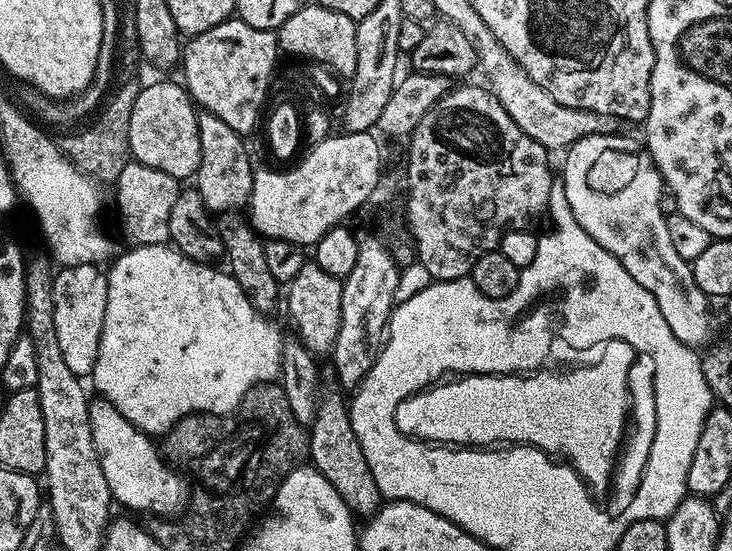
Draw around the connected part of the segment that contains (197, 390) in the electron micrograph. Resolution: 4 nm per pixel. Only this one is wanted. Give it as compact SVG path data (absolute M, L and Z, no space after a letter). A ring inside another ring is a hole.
M141 244L121 251L111 261L107 269L108 293L106 294L106 318L100 335L98 358L94 362L90 373L90 381L97 388L103 399L109 400L141 432L149 434L166 434L172 425L177 424L184 416L197 414L211 414L214 416L227 416L242 402L242 398L256 384L266 384L275 381L280 375L280 359L284 353L282 335L271 324L269 317L262 312L256 312L250 302L247 292L238 286L238 282L227 271L219 272L212 264L200 264L183 256L174 246L168 244Z

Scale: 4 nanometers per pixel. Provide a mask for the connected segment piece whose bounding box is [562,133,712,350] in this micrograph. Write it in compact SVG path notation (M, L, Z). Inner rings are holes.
M595 133L574 142L564 157L562 179L566 202L578 226L582 226L582 230L586 230L586 234L590 234L590 238L602 246L602 250L614 254L614 258L622 262L626 274L630 274L630 278L634 278L642 290L652 295L654 302L658 302L658 310L662 310L662 318L666 318L666 326L670 326L678 342L693 350L703 349L712 336L712 312L708 309L710 298L700 289L698 282L694 282L691 263L677 254L674 245L670 243L670 230L666 230L668 216L660 205L660 172L654 166L647 147L631 136Z

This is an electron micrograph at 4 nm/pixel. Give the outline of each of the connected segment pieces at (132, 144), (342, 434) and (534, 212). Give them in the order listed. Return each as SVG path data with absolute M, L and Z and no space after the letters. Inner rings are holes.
M160 80L157 84L148 84L141 87L136 93L134 110L130 110L130 138L128 150L131 159L137 164L154 166L154 170L162 170L162 174L175 176L177 180L184 182L186 178L195 177L198 170L198 162L202 154L202 146L198 142L198 122L196 114L198 108L187 87L183 83L175 84L172 80Z
M324 390L320 393L316 416L312 419L308 432L310 464L311 467L317 468L322 478L326 478L326 482L330 482L330 486L334 486L334 490L338 490L338 498L346 502L353 517L371 518L382 503L378 482L374 482L374 474L370 474L370 466L366 466L366 454L362 454L358 434L354 434L352 413L346 403L345 393L335 391Z
M484 86L479 88L453 87L448 95L436 103L418 122L418 126L412 132L408 144L408 204L406 203L406 215L408 228L412 231L412 237L416 243L416 255L419 267L424 267L429 272L433 281L437 280L462 280L471 273L474 262L482 258L482 254L494 252L499 249L500 239L510 230L529 230L533 227L539 216L543 217L548 211L548 199L550 198L550 186L554 179L552 168L548 165L550 152L538 142L531 140L514 124L513 118L499 104L498 98Z

